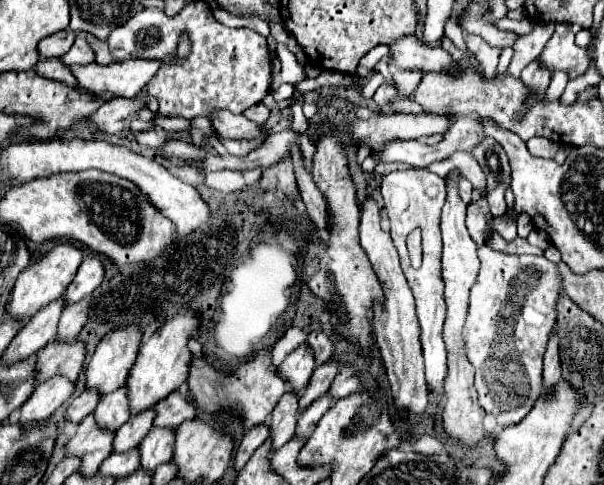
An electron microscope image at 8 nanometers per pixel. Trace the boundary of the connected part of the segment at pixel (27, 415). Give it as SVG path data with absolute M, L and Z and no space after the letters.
M61 375L39 383L33 395L27 399L27 403L23 403L19 411L19 425L25 427L27 423L49 419L57 411L57 407L61 407L71 397L73 389L75 383Z

